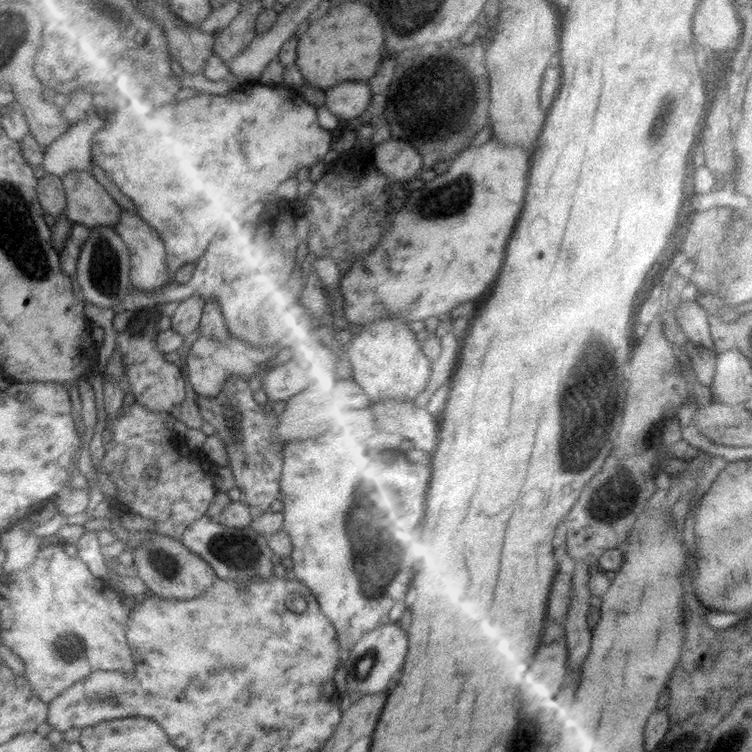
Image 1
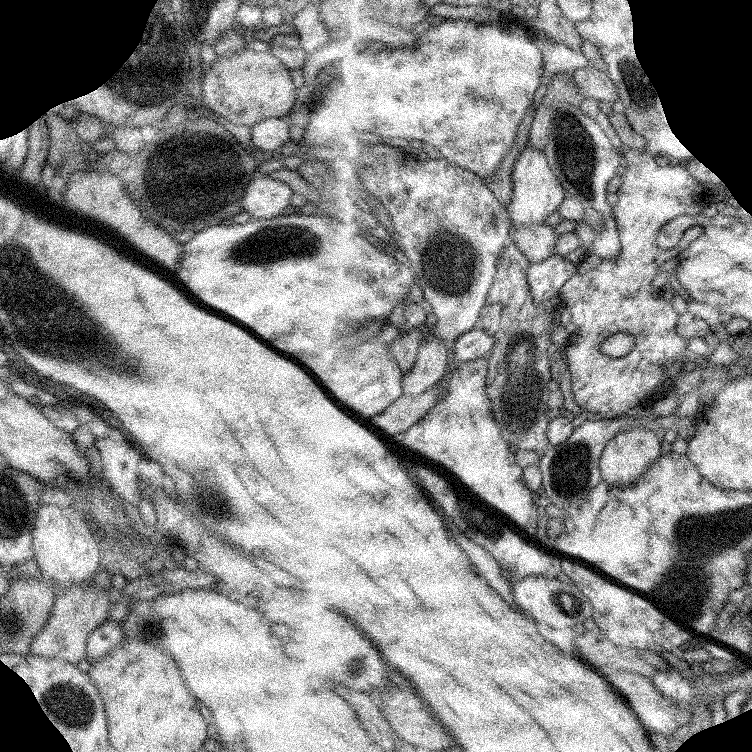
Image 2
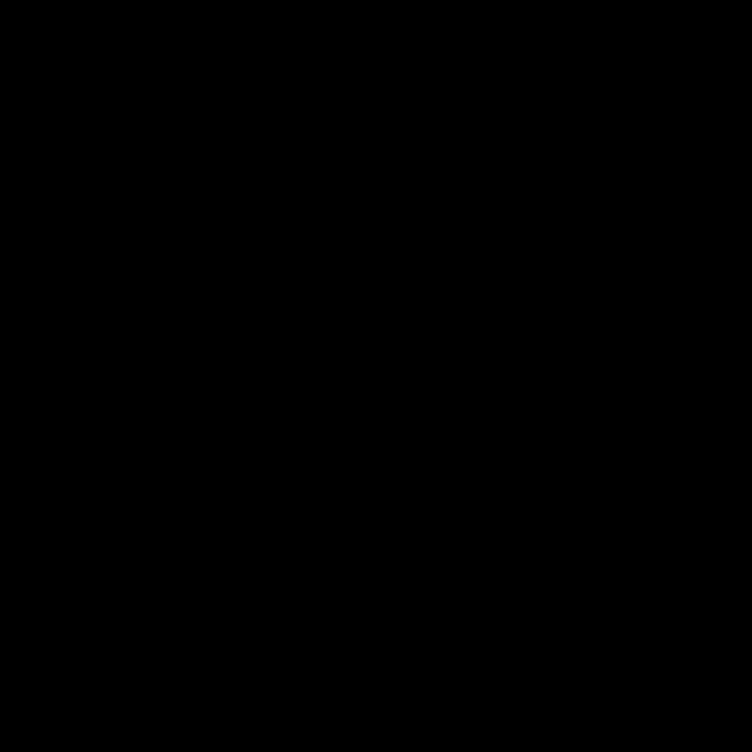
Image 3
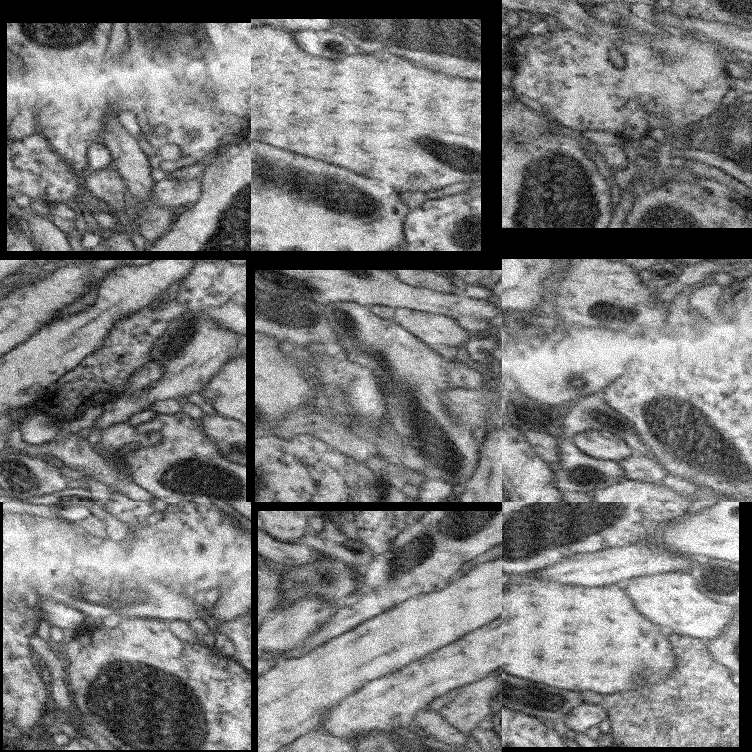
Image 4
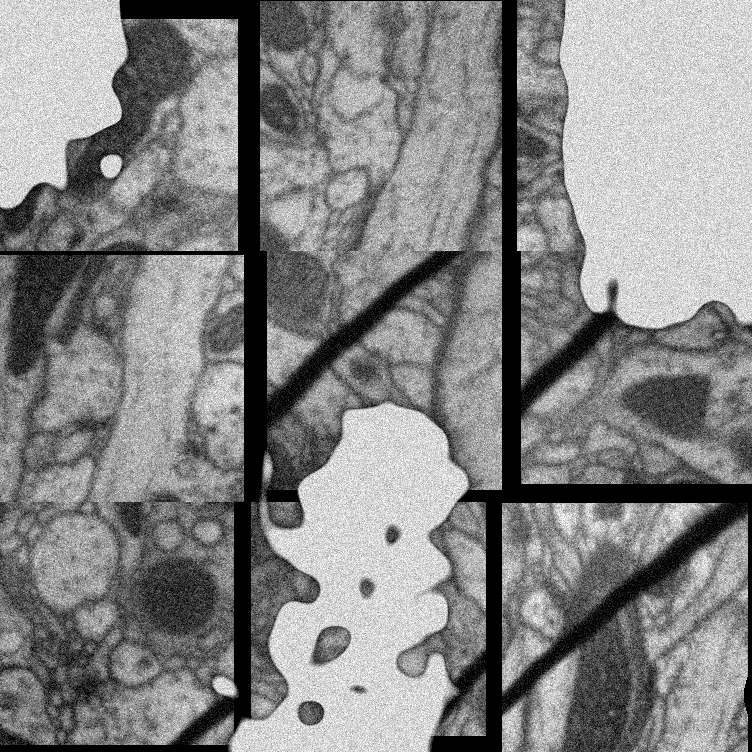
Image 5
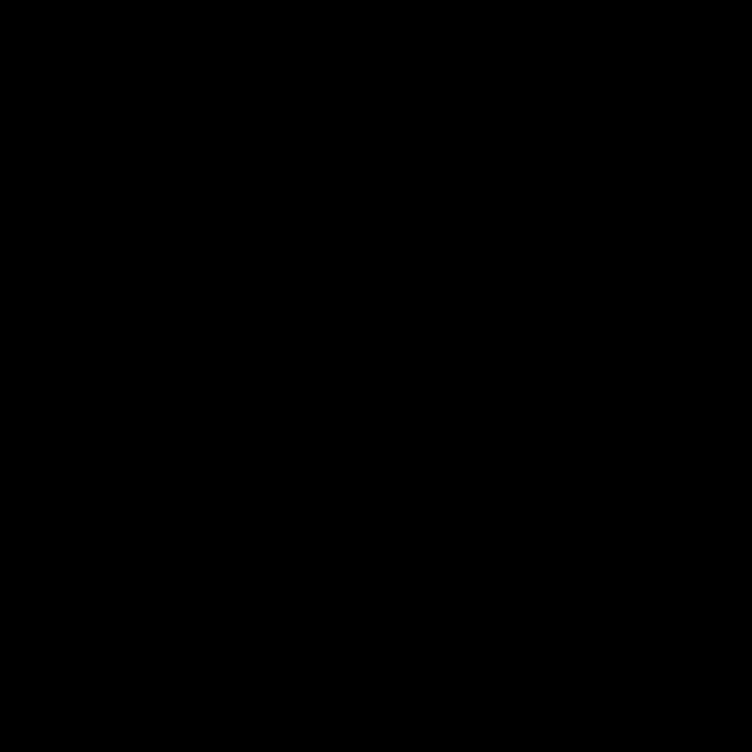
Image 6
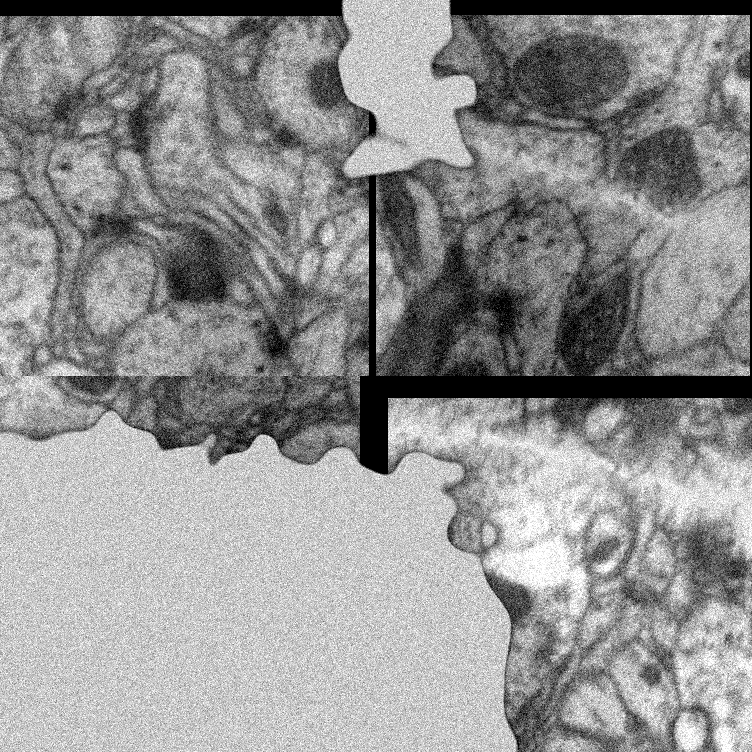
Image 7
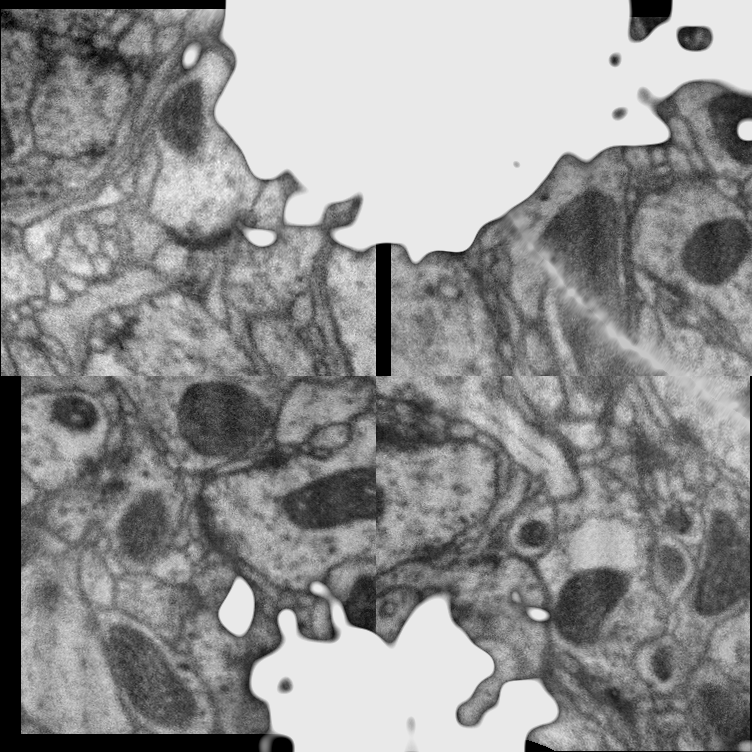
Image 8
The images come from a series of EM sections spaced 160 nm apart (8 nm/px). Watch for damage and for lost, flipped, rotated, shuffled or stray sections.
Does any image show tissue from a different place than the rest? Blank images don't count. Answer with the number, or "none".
4

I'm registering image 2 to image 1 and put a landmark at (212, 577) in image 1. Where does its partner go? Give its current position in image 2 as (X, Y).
(600, 465)

